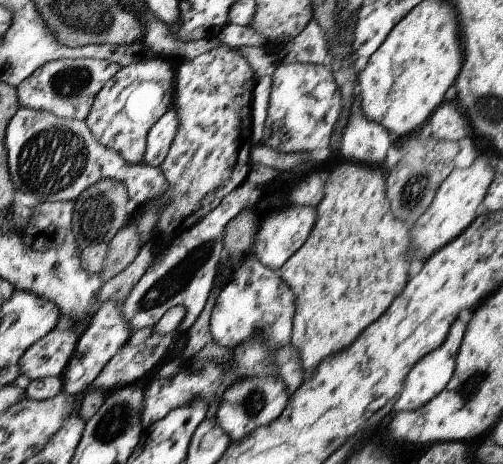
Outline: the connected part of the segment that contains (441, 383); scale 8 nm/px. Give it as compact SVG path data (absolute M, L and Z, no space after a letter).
M469 312L460 314L458 318L454 319L445 341L437 349L425 354L410 369L410 372L406 375L402 392L394 405L394 413L421 408L421 406L429 403L439 392L442 392L443 388L446 388L446 384L448 384L455 369L456 354L458 354L462 338L464 338L468 320L470 320Z

